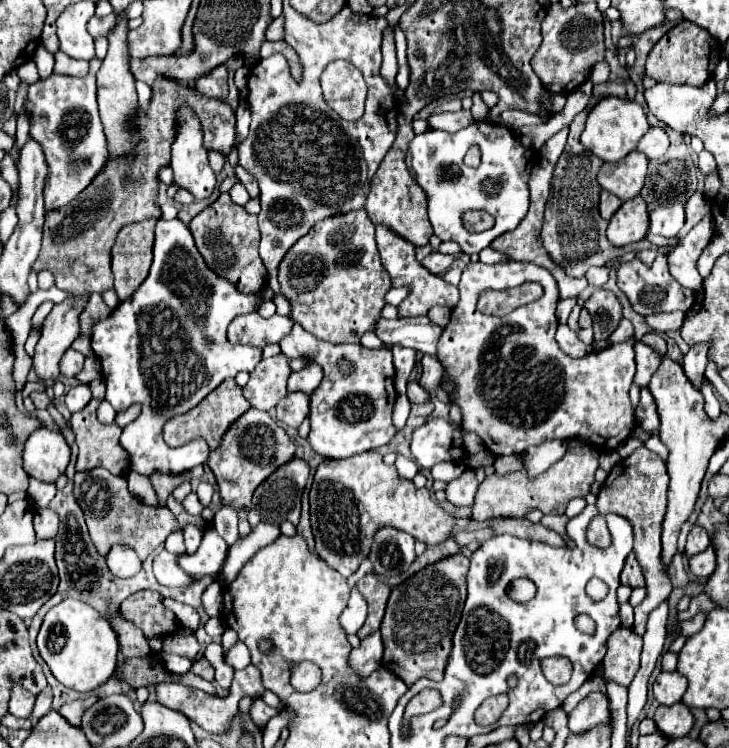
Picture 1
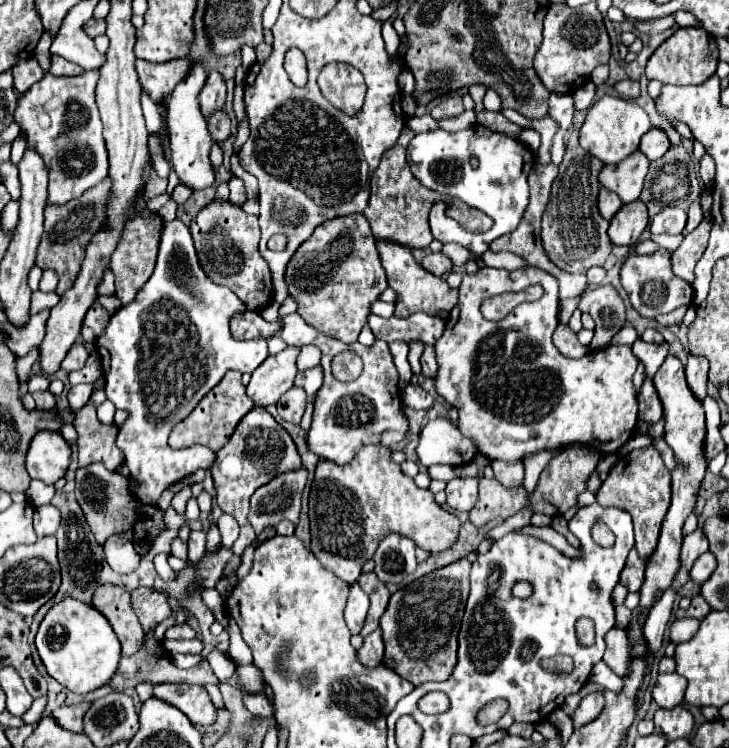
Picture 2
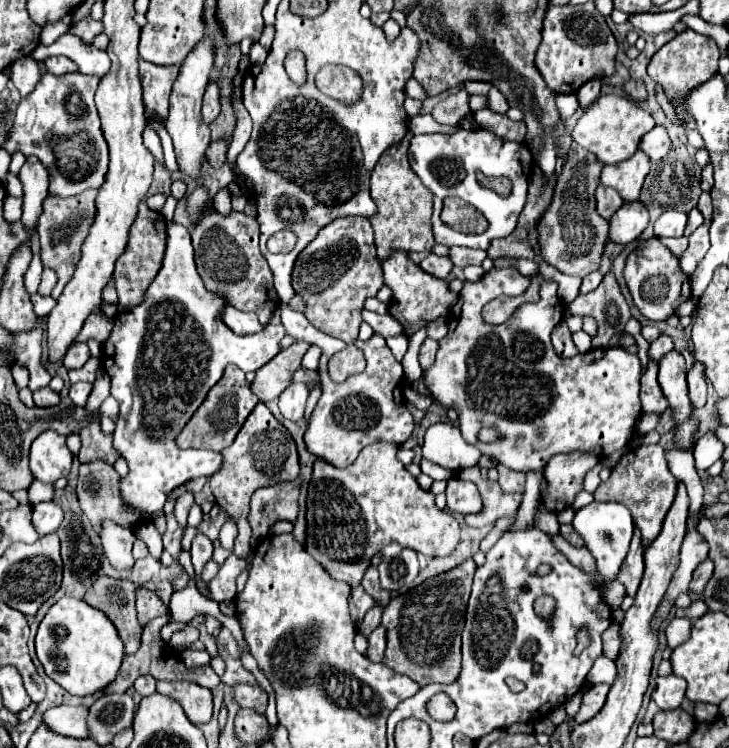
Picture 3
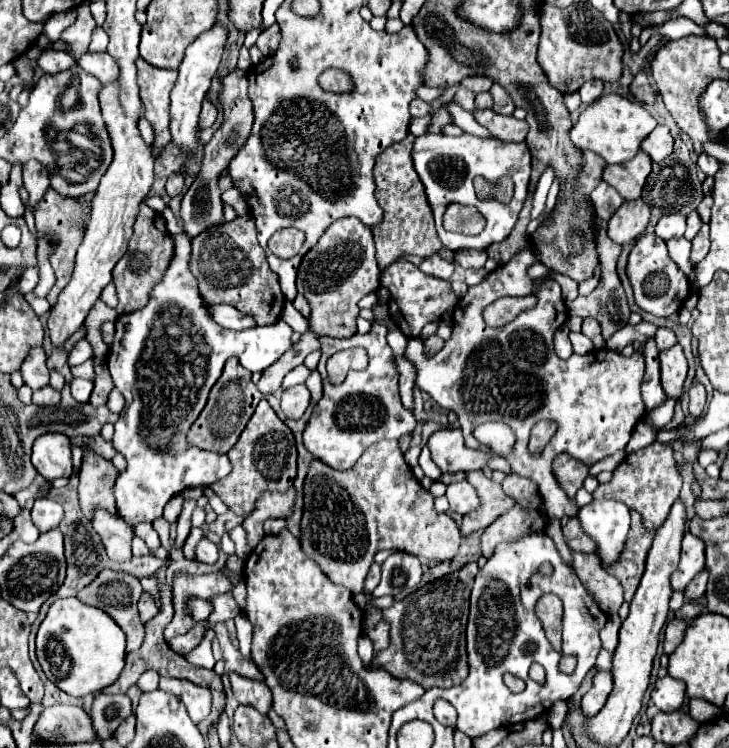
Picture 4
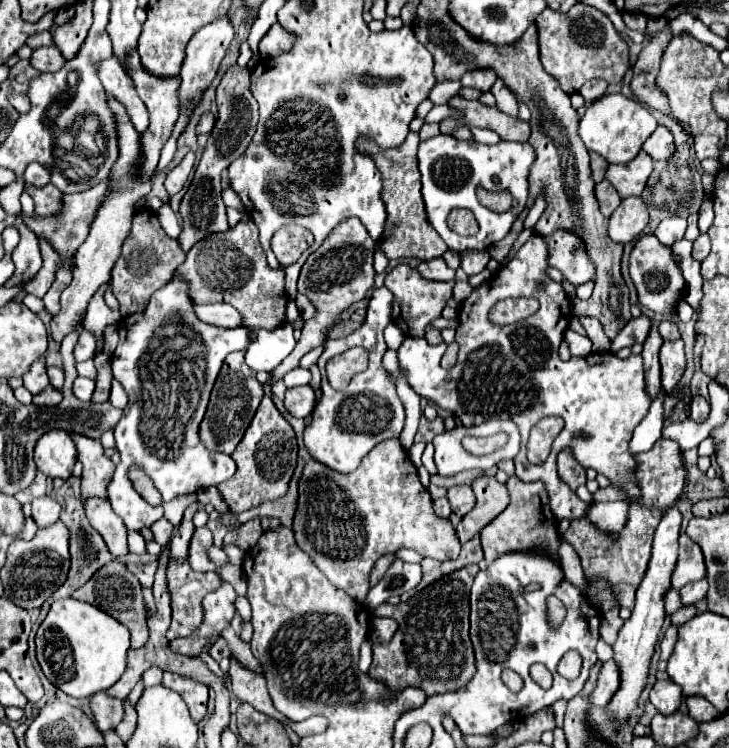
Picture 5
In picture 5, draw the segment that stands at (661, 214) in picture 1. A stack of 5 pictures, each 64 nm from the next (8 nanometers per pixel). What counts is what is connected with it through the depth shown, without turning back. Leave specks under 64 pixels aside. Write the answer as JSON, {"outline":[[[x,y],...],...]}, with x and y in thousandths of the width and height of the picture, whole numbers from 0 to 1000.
{"outline":[[[919,289],[919,291],[911,291],[903,305],[897,307],[897,316],[914,326],[914,329],[922,329],[927,321],[938,318],[938,310],[941,310],[941,291],[933,291],[933,289]]]}

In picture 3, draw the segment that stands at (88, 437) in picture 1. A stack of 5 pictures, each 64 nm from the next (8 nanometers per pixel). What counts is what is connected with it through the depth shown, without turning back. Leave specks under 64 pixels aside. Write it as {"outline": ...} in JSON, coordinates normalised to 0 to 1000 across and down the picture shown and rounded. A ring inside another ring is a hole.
{"outline":[[[137,492],[137,495],[134,495],[134,505],[132,505],[132,511],[129,511],[129,519],[126,519],[126,524],[123,524],[121,540],[118,540],[121,553],[126,556],[148,529],[151,529],[151,503],[145,500],[143,492]],[[123,567],[110,578],[112,586],[112,602],[110,602],[110,618],[123,618],[129,612],[137,612],[148,620],[156,620],[162,615],[162,604],[154,596],[154,583],[145,583],[137,575],[137,567]]]}

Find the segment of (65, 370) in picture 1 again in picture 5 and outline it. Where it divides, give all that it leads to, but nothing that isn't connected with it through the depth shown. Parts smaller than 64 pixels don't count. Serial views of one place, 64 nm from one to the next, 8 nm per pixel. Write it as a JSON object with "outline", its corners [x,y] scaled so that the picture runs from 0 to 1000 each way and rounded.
{"outline":[[[112,441],[110,452],[104,457],[104,465],[102,465],[104,484],[115,484],[121,479],[129,479],[129,473],[132,473],[132,449],[121,441]]]}

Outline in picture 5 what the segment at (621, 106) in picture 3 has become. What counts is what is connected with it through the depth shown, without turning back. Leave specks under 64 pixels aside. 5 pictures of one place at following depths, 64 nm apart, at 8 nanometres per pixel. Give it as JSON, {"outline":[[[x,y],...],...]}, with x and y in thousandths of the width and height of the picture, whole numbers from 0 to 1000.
{"outline":[[[831,126],[804,144],[793,176],[807,201],[820,203],[837,219],[859,219],[878,203],[883,187],[897,176],[900,168],[903,166],[892,147],[875,134],[859,131],[853,126]]]}

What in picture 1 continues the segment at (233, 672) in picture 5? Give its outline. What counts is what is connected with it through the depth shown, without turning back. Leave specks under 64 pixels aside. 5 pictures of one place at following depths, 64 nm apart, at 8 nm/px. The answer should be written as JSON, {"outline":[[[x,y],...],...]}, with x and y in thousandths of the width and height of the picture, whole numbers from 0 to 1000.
{"outline":[[[348,933],[348,944],[343,944],[343,957],[346,957],[346,963],[348,963],[357,973],[362,973],[362,968],[365,968],[373,957],[379,957],[379,947],[365,944],[359,933]]]}

